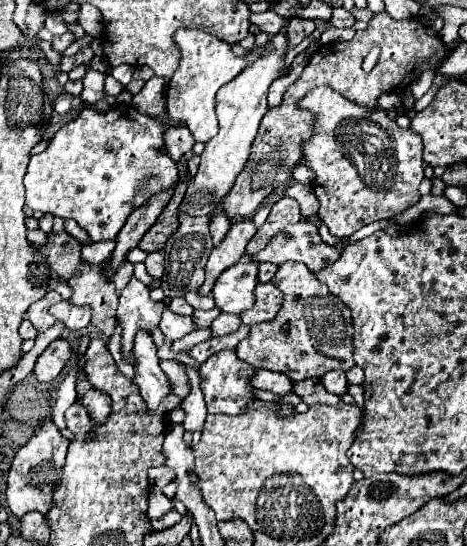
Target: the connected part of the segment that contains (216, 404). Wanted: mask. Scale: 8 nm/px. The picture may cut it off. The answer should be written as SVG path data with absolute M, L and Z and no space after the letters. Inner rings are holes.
M225 350L209 358L199 366L201 376L201 390L205 394L205 404L211 414L241 414L247 410L245 406L253 402L253 388L249 386L249 378L255 374L255 368L251 368L247 362L239 360L235 350Z

